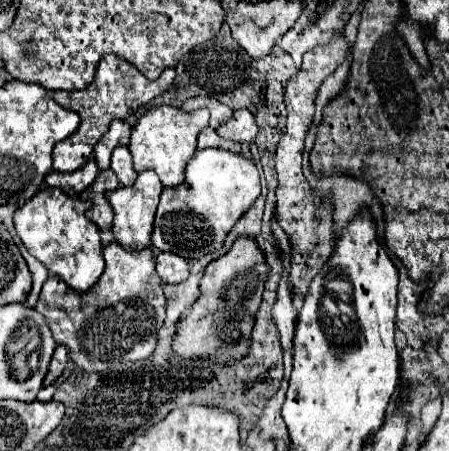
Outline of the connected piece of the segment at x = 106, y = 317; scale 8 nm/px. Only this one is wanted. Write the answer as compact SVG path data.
M112 242L104 246L104 260L106 260L106 270L92 290L84 294L74 292L72 288L66 286L64 280L60 280L58 276L50 276L44 282L36 304L36 310L40 310L42 316L46 318L56 344L64 344L68 348L70 358L86 372L104 372L114 362L138 362L148 358L156 348L158 340L156 334L164 324L164 312L166 312L166 298L162 294L160 276L156 276L154 256L148 248L128 252L118 242Z

